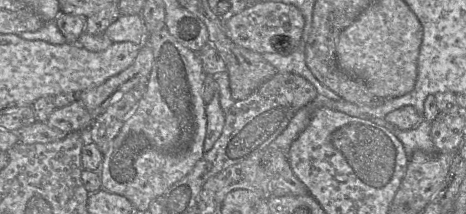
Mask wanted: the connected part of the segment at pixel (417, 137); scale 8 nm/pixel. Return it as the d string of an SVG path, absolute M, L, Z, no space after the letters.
M371 118L370 120L392 132L403 144L408 157L416 150L421 150L427 154L437 153L431 139L432 123L423 119L416 127L409 130L400 130L395 125L387 122L384 118Z

